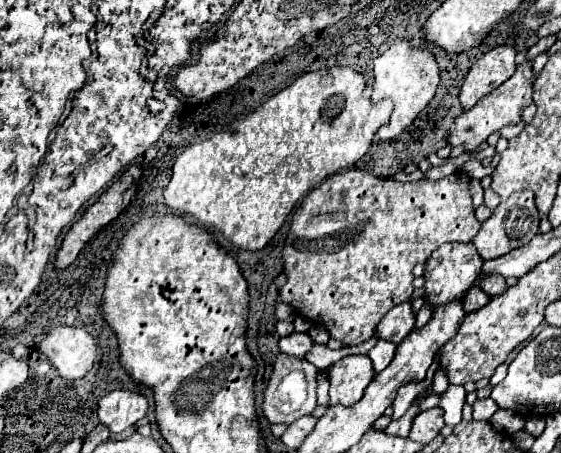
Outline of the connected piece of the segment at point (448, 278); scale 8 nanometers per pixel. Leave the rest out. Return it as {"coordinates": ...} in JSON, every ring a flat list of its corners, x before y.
{"coordinates":[[450,242,434,250,434,254,426,262,426,272,424,272,424,288,426,288,426,298,430,300,432,306,446,304,458,296,462,296,466,290,472,288,474,280,480,274,484,260,478,256,478,252,472,248,472,244,462,244,462,242]]}

